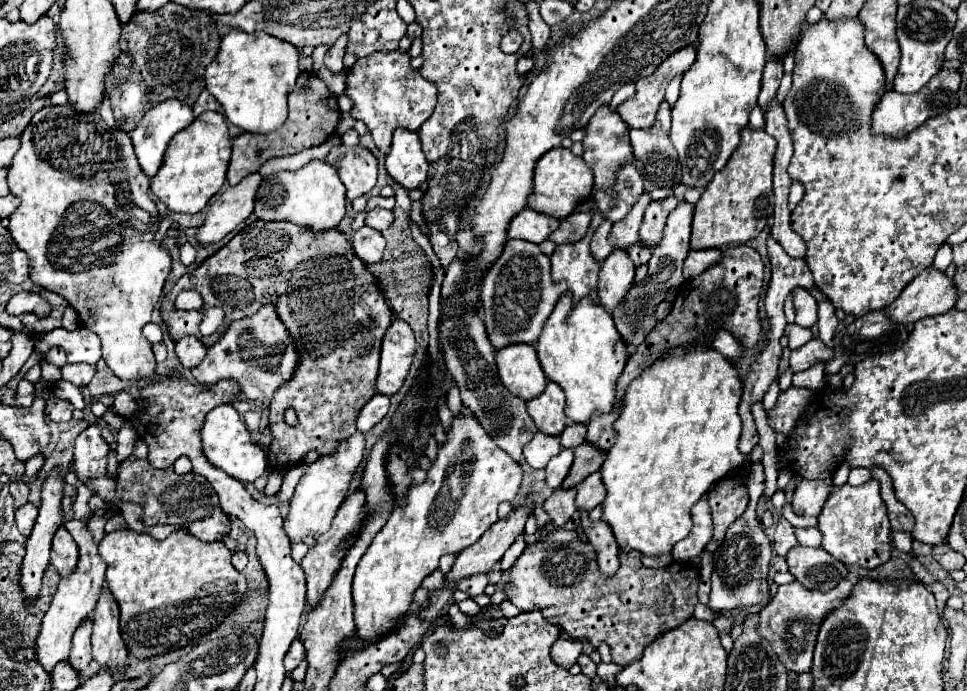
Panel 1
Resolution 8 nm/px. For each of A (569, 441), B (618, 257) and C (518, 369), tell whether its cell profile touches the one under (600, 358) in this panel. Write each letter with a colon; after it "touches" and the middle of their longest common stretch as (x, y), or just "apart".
A: touches (577, 422)
B: touches (602, 307)
C: touches (539, 362)

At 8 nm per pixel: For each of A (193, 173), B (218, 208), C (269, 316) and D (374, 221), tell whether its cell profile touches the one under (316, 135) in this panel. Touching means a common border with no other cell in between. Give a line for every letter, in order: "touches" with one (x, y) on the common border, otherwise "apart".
A: touches (229, 158)
B: touches (244, 176)
C: apart
D: apart

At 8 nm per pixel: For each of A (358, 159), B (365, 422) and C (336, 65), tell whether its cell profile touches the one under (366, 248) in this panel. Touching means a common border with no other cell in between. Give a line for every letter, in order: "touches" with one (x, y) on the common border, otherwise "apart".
A: apart
B: apart
C: apart

